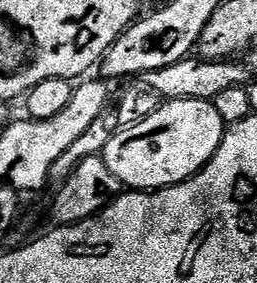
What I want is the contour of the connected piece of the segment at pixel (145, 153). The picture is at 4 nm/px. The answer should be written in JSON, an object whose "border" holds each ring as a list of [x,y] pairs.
{"border":[[[171,99],[141,123],[118,130],[107,141],[103,158],[107,169],[119,177],[122,188],[158,191],[174,187],[198,175],[211,161],[225,136],[227,125],[213,102],[207,99]]]}

